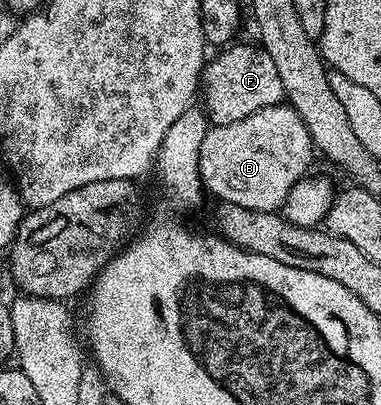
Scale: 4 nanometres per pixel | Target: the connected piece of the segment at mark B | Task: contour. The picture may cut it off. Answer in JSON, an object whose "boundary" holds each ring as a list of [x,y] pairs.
{"boundary":[[[291,105],[262,107],[238,123],[212,125],[200,144],[198,167],[205,190],[221,202],[267,213],[279,210],[287,193],[309,172],[314,146],[306,123]]]}

